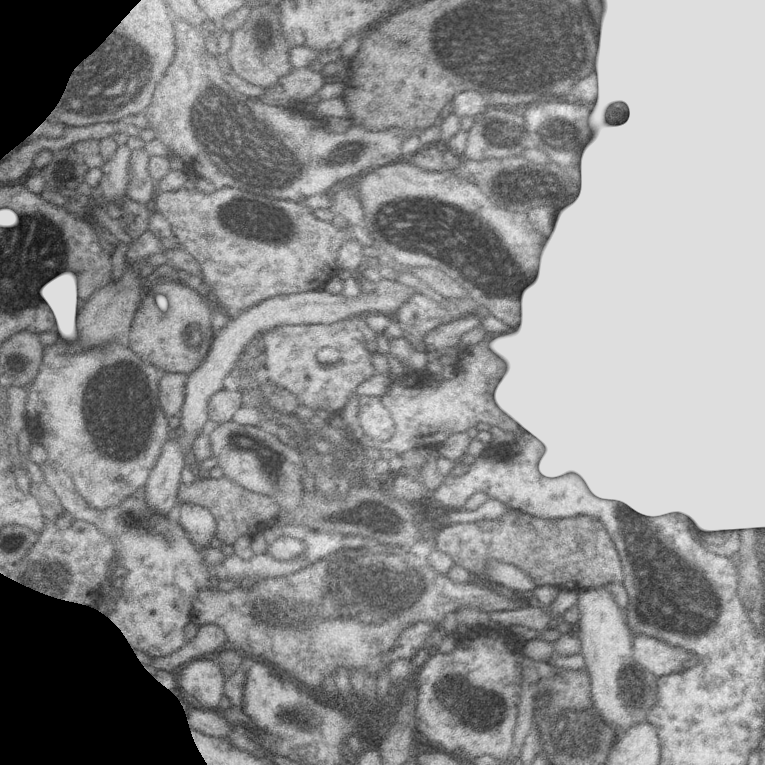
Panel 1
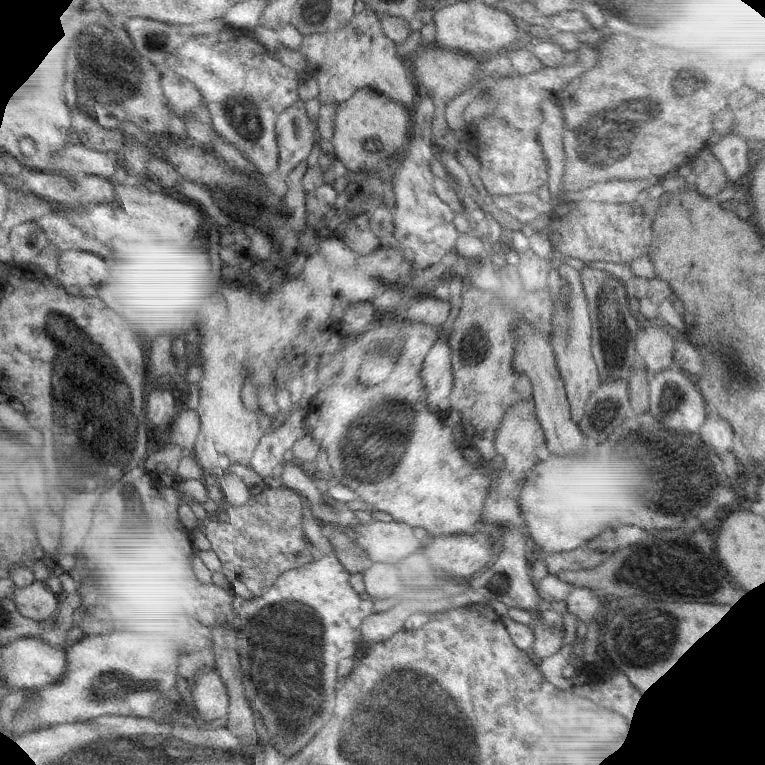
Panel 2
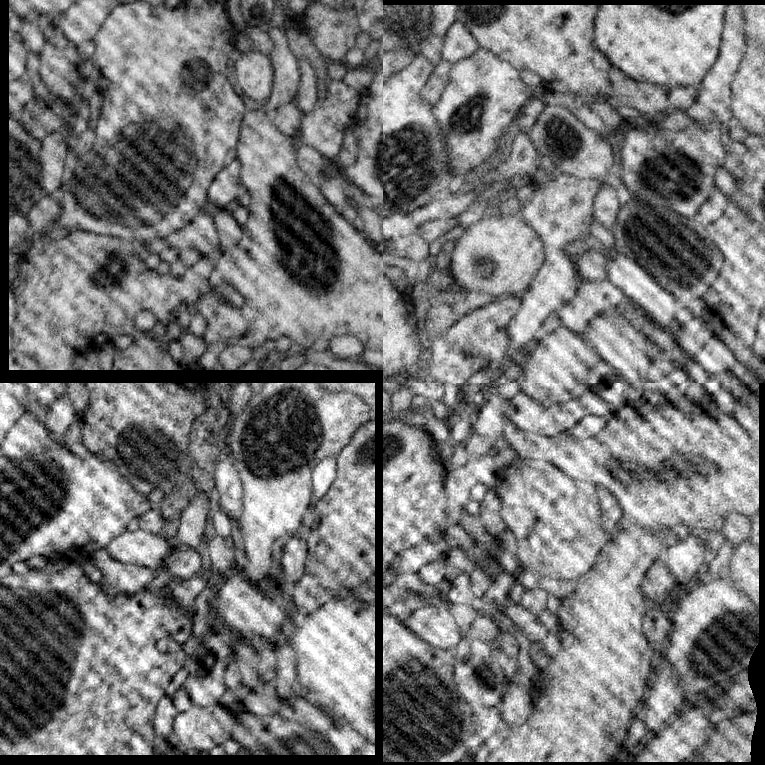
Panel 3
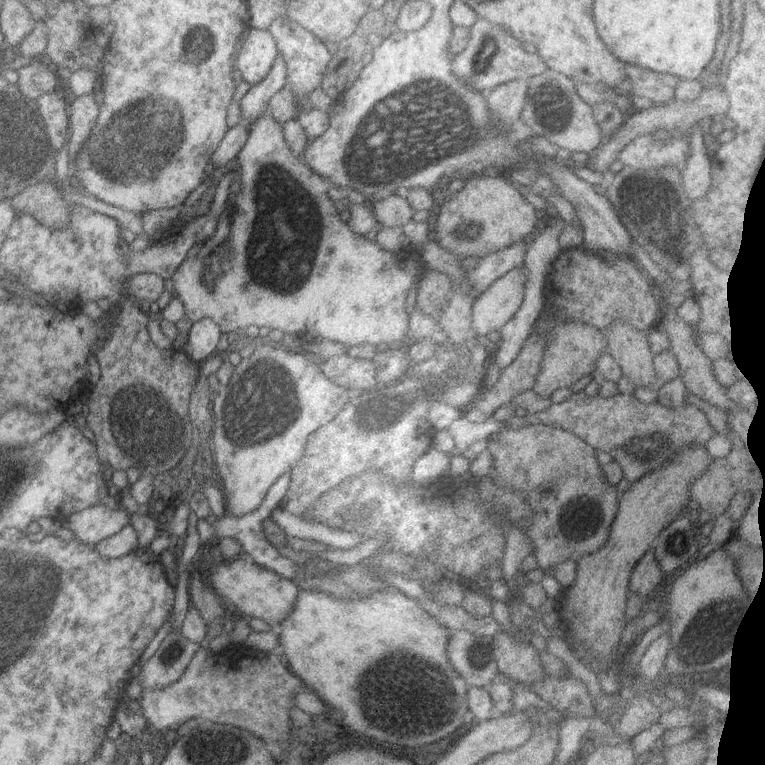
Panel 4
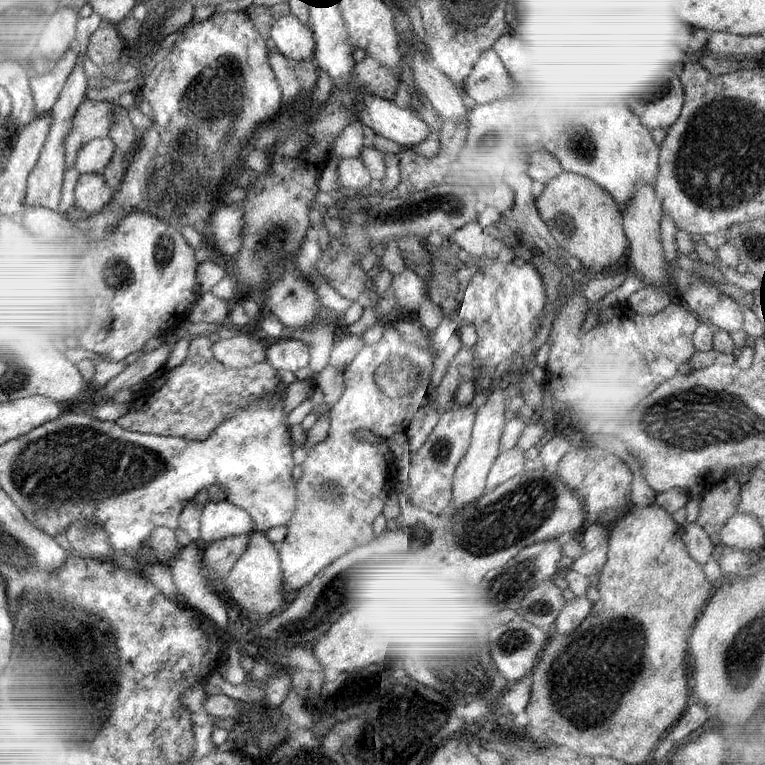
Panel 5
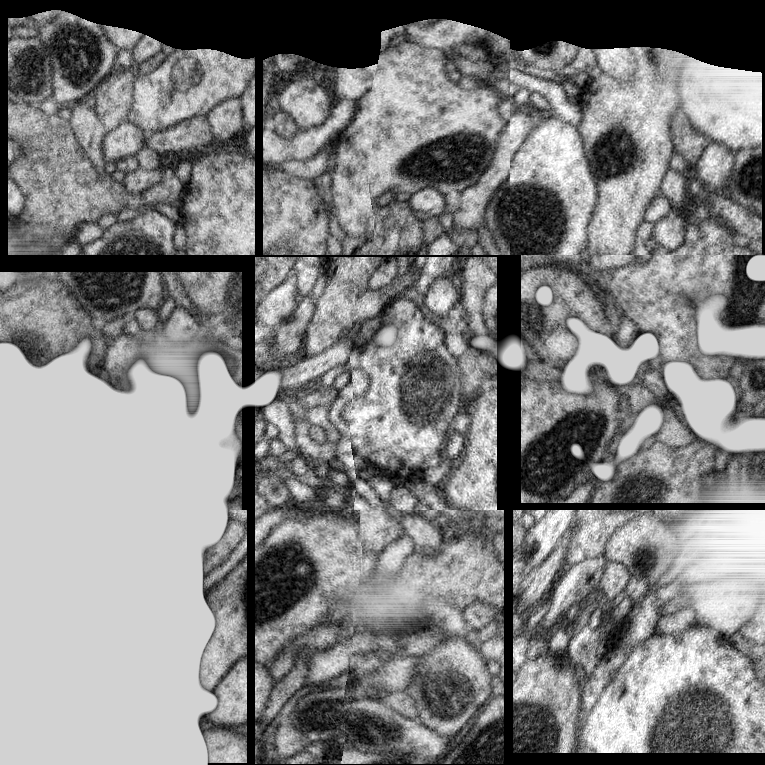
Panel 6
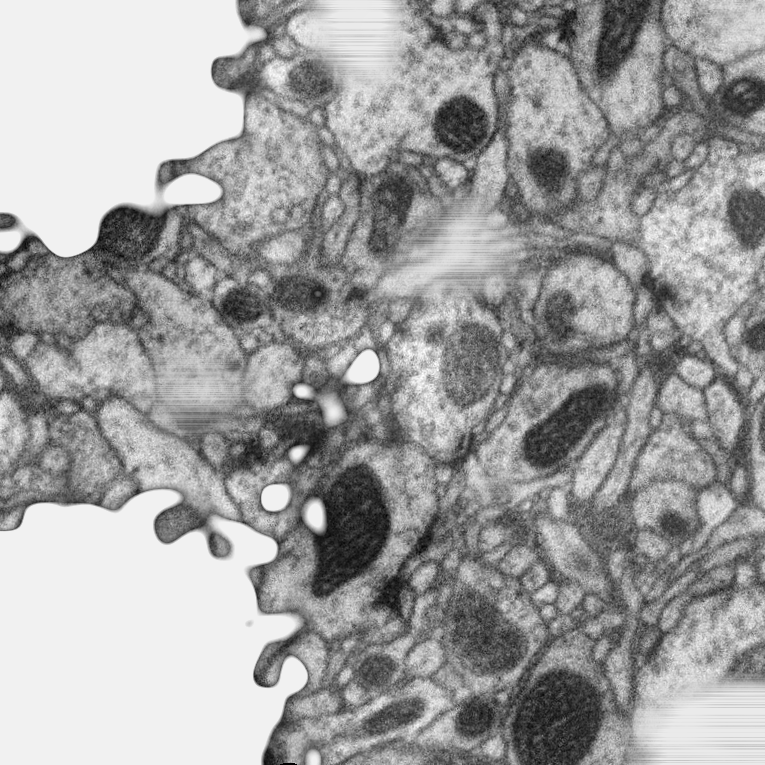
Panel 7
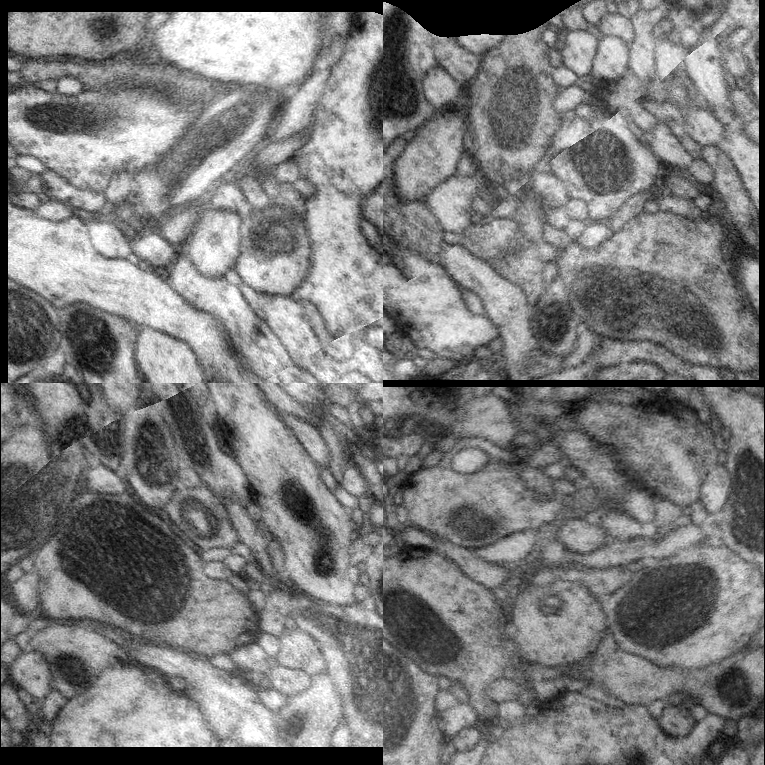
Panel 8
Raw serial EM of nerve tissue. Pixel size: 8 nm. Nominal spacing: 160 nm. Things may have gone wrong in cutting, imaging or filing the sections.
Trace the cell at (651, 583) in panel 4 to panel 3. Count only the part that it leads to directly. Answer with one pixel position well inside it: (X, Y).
(659, 582)

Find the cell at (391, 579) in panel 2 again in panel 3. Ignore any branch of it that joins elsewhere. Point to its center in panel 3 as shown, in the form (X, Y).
(136, 548)

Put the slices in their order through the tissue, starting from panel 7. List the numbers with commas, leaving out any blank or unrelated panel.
7, 6, 8, 1, 5, 2, 3, 4

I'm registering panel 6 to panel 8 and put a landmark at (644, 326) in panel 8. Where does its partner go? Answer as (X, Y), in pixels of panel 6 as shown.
(274, 275)

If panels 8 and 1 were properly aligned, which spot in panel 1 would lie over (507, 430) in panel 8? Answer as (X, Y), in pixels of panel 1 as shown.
(356, 435)

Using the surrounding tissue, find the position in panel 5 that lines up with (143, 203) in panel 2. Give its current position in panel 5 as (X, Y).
(371, 85)

